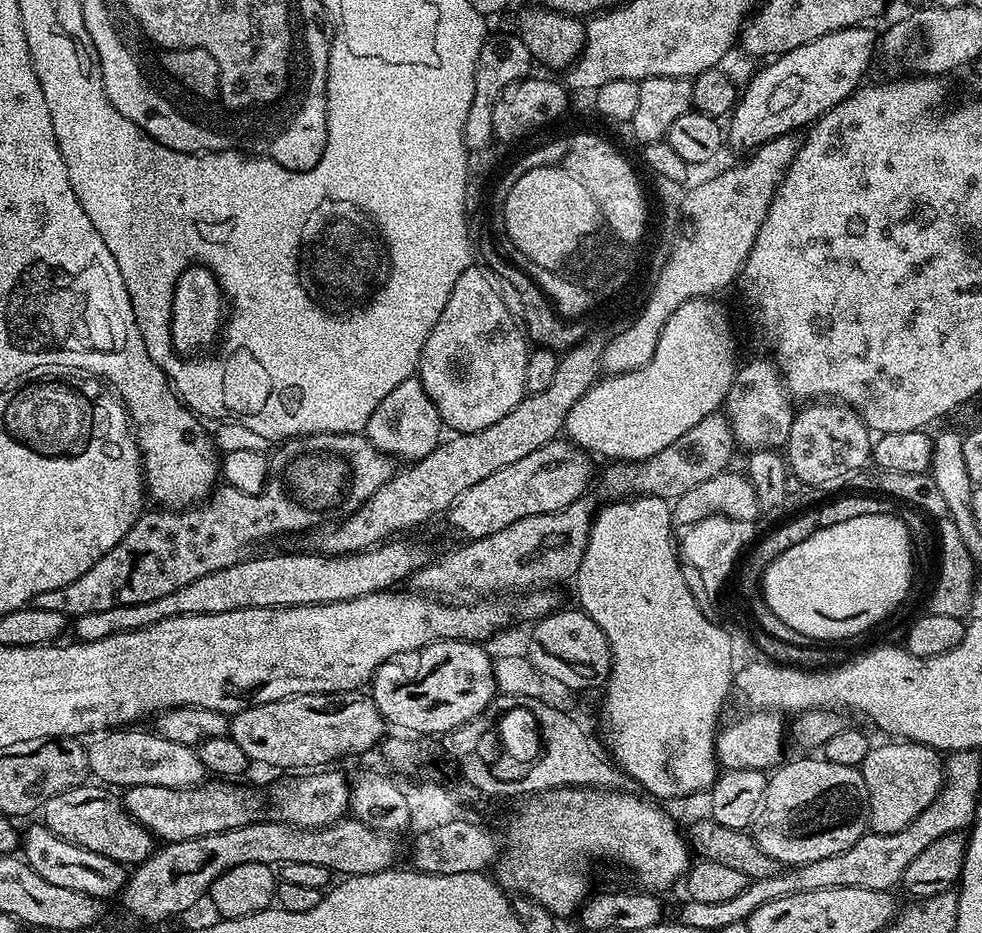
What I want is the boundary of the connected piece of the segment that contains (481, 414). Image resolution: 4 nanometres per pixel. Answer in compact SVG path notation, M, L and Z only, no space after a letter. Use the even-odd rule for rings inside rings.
M470 266L454 282L454 290L446 302L446 310L434 322L430 338L422 346L418 378L438 410L445 429L453 433L481 432L486 426L494 426L498 418L506 418L526 393L526 362L530 351L529 341L518 323L517 317L507 308L501 289L490 279L489 273L480 266Z

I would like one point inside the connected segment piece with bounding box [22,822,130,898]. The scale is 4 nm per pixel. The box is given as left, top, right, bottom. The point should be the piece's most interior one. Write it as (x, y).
(73, 867)

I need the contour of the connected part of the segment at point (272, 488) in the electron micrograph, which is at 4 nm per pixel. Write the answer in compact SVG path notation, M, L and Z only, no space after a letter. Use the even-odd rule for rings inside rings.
M358 432L346 434L318 434L298 436L279 445L276 453L270 456L267 465L264 490L258 494L242 494L227 486L215 489L199 506L184 506L179 510L145 511L122 538L114 550L110 550L82 578L37 596L37 608L58 610L63 616L75 618L82 614L94 614L98 610L110 610L115 604L137 604L154 602L162 594L170 594L202 574L234 566L239 560L249 559L257 551L259 544L267 542L271 536L288 536L291 532L308 532L321 526L339 522L354 514L377 490L394 475L393 461L378 451L367 435Z

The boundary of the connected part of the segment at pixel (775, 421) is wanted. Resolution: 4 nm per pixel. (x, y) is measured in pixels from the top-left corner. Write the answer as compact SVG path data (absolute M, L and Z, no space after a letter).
M771 359L752 360L749 364L741 363L736 370L736 377L732 379L730 390L726 394L722 405L723 415L728 418L728 425L732 428L732 439L737 445L748 448L749 453L760 452L764 448L780 450L785 447L790 438L790 430L794 419L793 401L784 387L784 377L780 375L779 368Z

